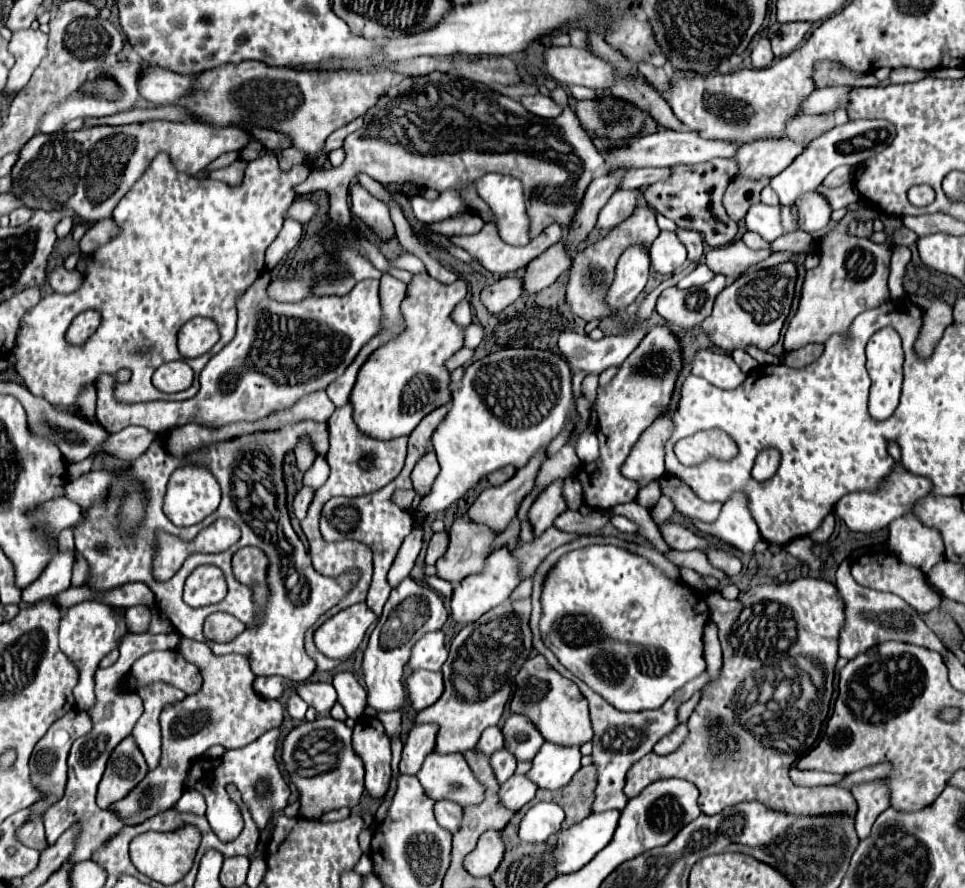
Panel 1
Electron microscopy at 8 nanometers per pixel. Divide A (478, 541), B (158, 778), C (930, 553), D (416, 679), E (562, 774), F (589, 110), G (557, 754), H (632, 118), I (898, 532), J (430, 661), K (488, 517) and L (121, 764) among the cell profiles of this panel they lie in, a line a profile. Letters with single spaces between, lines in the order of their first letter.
A
B
C I
D
E G
F H
J
K
L

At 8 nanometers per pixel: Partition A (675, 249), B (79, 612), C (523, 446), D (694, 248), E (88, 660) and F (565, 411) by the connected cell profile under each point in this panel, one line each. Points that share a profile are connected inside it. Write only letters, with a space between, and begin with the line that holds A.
A
B E
C F
D

